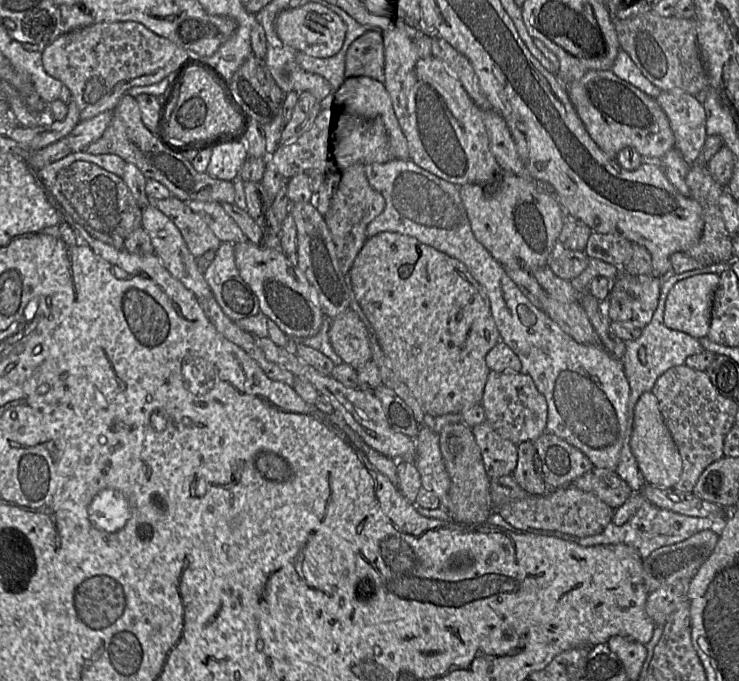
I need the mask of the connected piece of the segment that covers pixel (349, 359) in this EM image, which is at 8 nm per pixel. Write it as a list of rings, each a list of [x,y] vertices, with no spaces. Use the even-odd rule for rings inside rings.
[[[351,308],[330,321],[329,339],[343,363],[355,370],[372,358],[366,327]]]

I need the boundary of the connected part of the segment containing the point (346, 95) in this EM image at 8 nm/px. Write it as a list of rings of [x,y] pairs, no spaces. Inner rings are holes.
[[[347,77],[334,92],[337,107],[351,113],[381,119],[395,158],[409,160],[406,137],[395,115],[391,97],[382,81]]]

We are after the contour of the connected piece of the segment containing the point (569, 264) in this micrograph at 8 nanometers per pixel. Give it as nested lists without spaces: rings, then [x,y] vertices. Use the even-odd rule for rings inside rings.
[[[557,241],[547,261],[548,267],[559,278],[571,281],[587,267],[589,257],[584,251],[573,251]]]

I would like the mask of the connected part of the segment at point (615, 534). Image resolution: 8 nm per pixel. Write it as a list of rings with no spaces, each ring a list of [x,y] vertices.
[[[646,501],[638,511],[622,526],[610,523],[600,534],[579,538],[575,536],[576,544],[581,547],[597,545],[625,544],[634,548],[644,560],[654,550],[681,542],[697,532],[706,529],[716,530],[718,521],[710,518],[691,517],[662,509]]]

